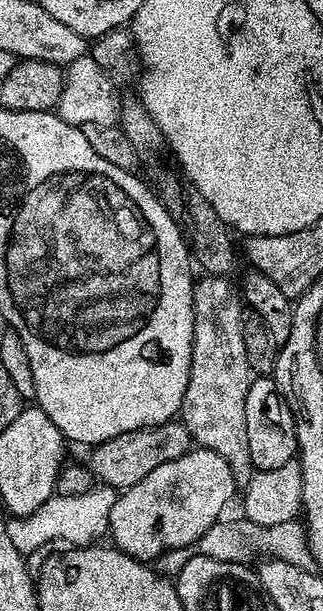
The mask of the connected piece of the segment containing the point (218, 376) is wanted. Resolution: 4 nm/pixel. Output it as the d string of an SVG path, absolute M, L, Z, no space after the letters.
M202 274L193 285L193 348L191 349L191 373L187 381L187 393L183 393L183 401L181 402L181 410L179 412L180 422L184 423L185 428L189 431L190 440L197 447L206 447L208 451L219 453L219 457L223 457L223 461L227 461L227 465L231 465L231 473L238 484L244 485L248 483L250 477L254 473L254 465L251 461L251 449L247 449L247 389L251 382L251 374L249 375L249 355L245 352L245 331L241 328L241 307L243 311L243 299L239 294L238 288L229 284L228 278L221 278L215 275Z

